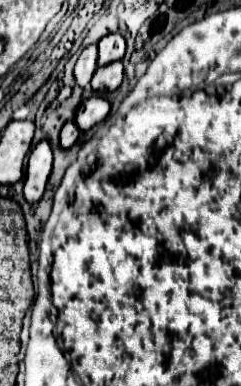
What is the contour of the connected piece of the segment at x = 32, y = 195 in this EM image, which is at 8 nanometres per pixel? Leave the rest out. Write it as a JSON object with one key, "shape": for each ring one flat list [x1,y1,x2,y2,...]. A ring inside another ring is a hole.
{"shape":[[42,139,32,149,32,153,28,157,28,167,26,167,24,197,30,203,36,203,42,197,50,171,52,171,52,147,50,147,48,139]]}

